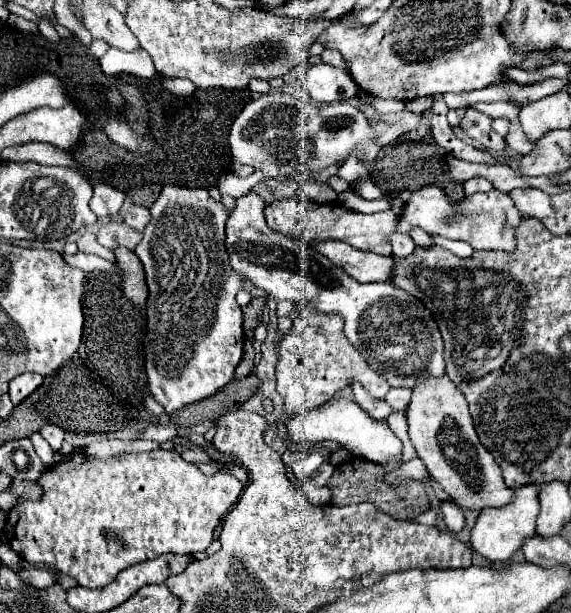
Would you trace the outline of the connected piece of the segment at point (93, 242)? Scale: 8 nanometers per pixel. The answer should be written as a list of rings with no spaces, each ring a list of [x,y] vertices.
[[[83,233],[83,235],[77,239],[77,247],[79,247],[79,251],[83,251],[83,253],[93,253],[93,255],[99,255],[99,257],[103,257],[103,259],[107,259],[107,261],[115,261],[113,251],[107,249],[107,247],[103,247],[103,245],[99,245],[93,233]]]

